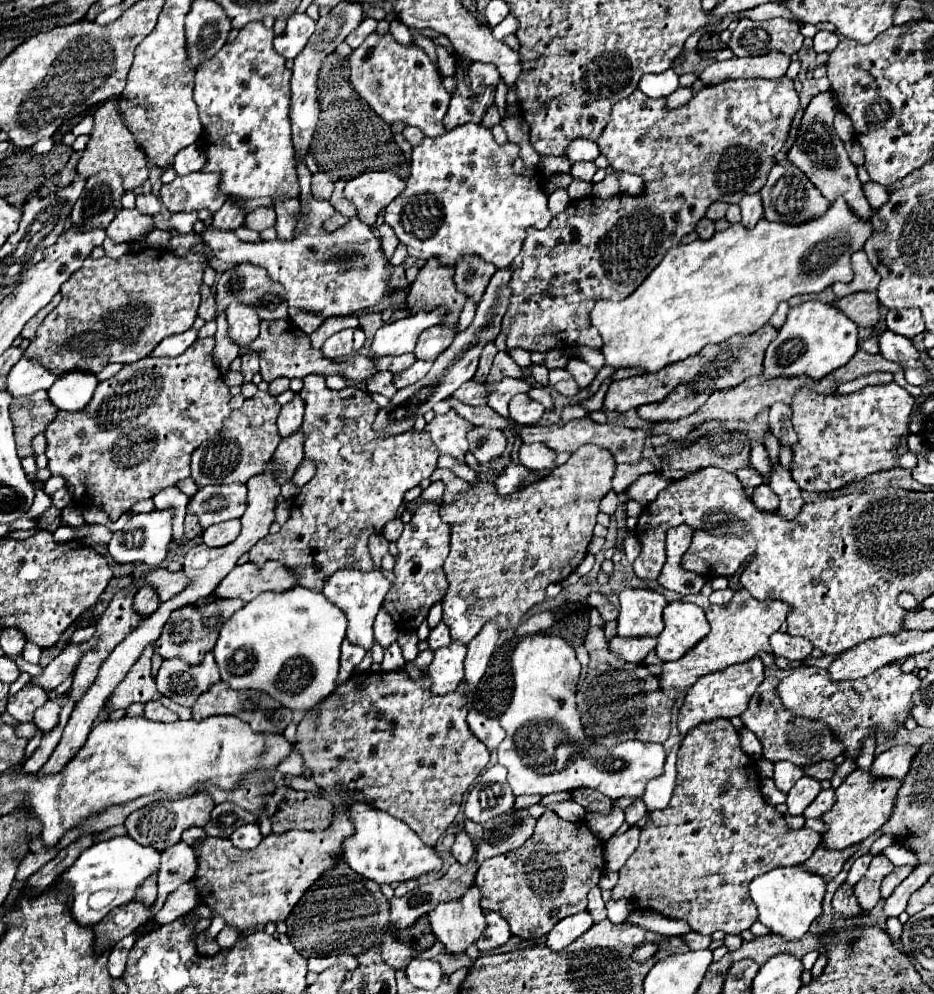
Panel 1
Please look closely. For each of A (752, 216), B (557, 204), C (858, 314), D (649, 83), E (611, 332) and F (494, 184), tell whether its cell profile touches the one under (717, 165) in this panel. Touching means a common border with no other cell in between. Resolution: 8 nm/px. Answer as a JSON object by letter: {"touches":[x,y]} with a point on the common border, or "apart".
{"A":{"touches":[747,194]},"B":{"touches":[564,209]},"C":"apart","D":{"touches":[649,96]},"E":{"touches":[638,287]},"F":{"touches":[525,238]}}

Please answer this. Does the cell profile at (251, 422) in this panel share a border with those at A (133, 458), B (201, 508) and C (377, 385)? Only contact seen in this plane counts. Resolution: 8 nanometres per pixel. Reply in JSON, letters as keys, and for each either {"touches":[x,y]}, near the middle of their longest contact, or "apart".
{"A":{"touches":[207,439]},"B":{"touches":[222,484]},"C":"apart"}

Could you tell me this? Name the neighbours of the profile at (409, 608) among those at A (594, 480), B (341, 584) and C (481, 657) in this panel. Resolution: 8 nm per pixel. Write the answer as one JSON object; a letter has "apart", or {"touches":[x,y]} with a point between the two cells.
{"A":{"touches":[448,550]},"B":{"touches":[385,596]},"C":"apart"}

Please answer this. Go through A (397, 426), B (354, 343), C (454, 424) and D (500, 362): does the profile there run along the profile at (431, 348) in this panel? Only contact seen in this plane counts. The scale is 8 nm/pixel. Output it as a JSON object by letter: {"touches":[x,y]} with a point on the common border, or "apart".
{"A":{"touches":[447,346]},"B":"apart","C":"apart","D":"apart"}

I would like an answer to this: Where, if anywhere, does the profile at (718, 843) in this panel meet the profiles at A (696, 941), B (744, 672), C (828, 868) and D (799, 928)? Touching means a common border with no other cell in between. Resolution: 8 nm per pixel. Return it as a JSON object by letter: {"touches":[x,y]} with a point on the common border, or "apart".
{"A":{"touches":[700,933]},"B":{"touches":[706,722]},"C":{"touches":[811,855]},"D":{"touches":[759,875]}}

